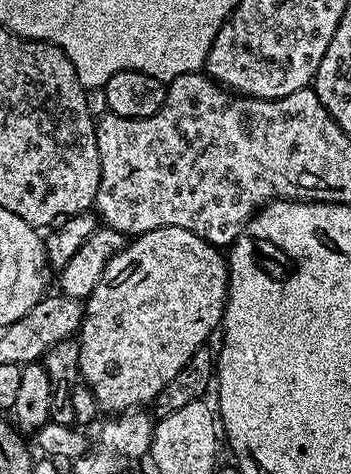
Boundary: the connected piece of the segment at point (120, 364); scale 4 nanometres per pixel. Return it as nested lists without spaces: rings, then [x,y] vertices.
[[[164,226],[133,237],[125,248],[121,248],[114,255],[112,262],[108,262],[108,266],[104,266],[104,274],[100,274],[100,282],[96,282],[92,294],[87,296],[84,301],[82,327],[80,335],[77,337],[80,346],[81,379],[90,387],[92,394],[96,394],[96,402],[103,413],[129,412],[149,405],[156,398],[156,394],[160,394],[160,390],[164,390],[164,386],[168,386],[168,382],[172,382],[172,378],[176,378],[176,374],[180,374],[180,370],[184,370],[184,362],[188,362],[188,358],[192,358],[192,354],[196,354],[196,350],[209,341],[206,339],[213,332],[215,335],[219,331],[222,315],[226,309],[226,284],[230,280],[230,270],[227,257],[223,253],[221,256],[218,252],[221,251],[215,245],[209,244],[204,238],[184,230],[180,226]]]

